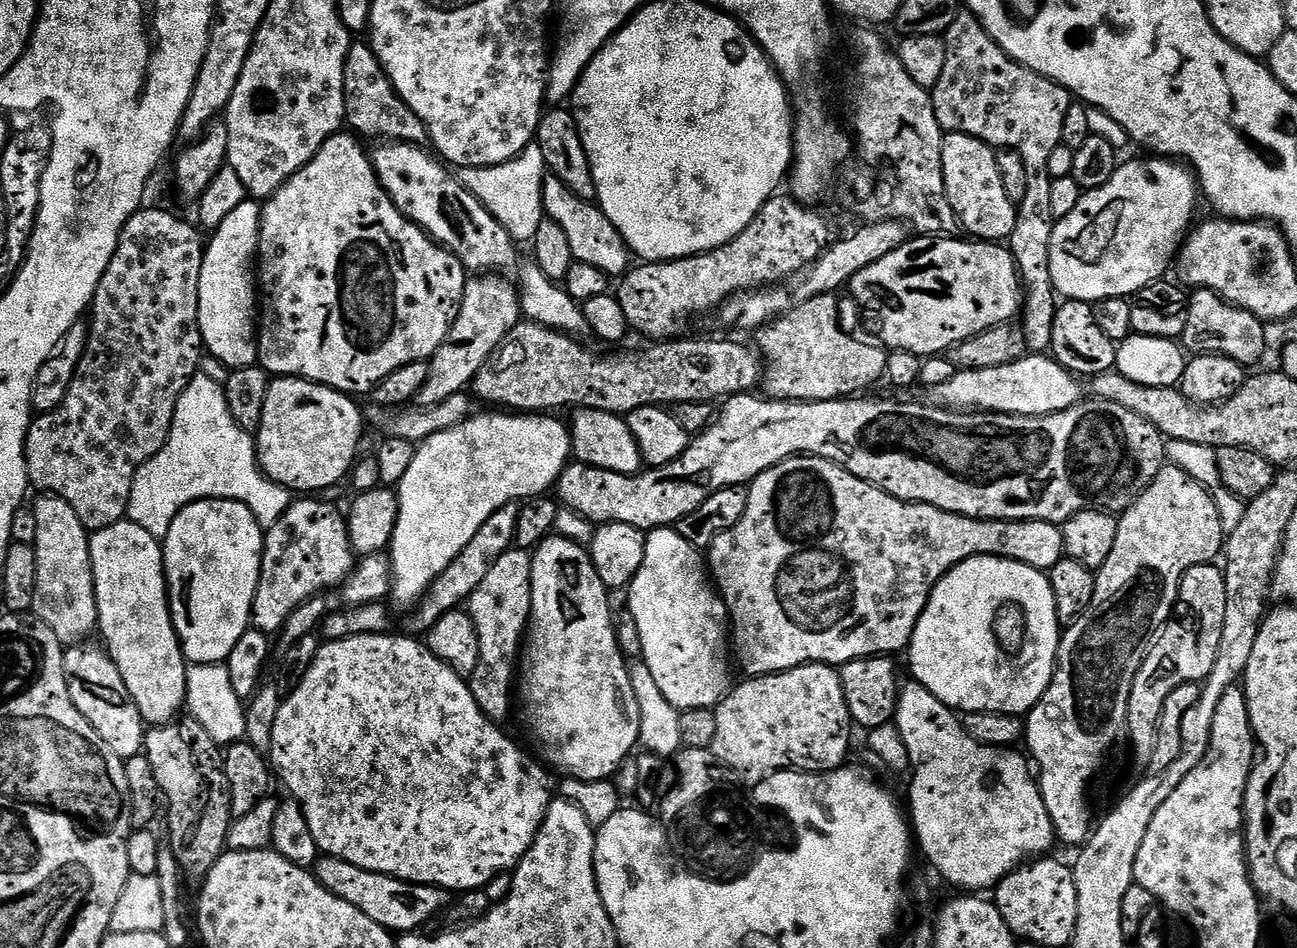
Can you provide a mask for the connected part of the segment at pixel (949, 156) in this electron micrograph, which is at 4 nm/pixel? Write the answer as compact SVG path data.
M950 132L942 142L942 178L946 198L954 210L959 227L980 242L1004 242L1014 230L1017 205L1010 202L998 174L996 152L983 140L965 132Z

